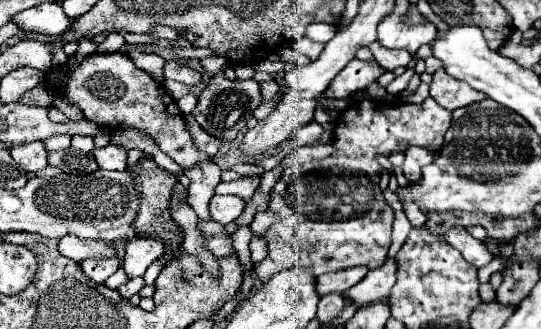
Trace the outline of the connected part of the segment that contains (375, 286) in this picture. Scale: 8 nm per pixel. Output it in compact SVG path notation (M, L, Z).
M388 257L382 267L368 271L368 275L358 285L350 287L346 291L348 297L356 303L356 307L388 299L390 289L396 283L396 267L398 267L398 261L394 257Z

